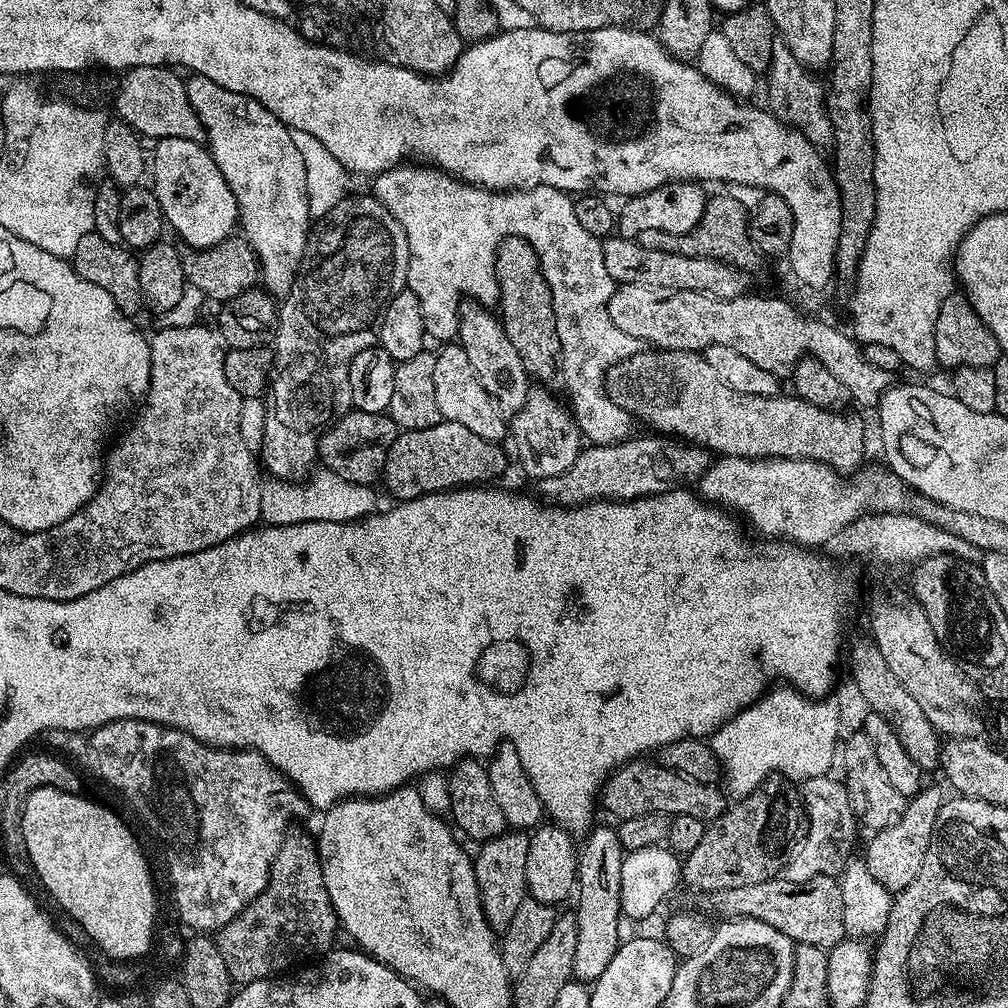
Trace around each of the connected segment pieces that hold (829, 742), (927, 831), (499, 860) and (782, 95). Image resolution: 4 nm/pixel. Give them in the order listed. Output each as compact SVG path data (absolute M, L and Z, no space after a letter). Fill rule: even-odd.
M776 686L772 692L767 691L757 701L748 705L716 729L709 737L712 752L720 760L726 782L727 795L734 800L744 799L757 791L770 777L778 772L792 780L801 782L810 777L828 774L832 769L834 754L838 752L840 737L840 712L830 698L811 698L791 686Z
M921 787L918 795L907 801L904 813L893 824L875 833L868 849L862 853L870 874L874 874L874 878L878 878L882 886L893 894L910 886L910 882L918 878L918 870L922 870L923 856L930 844L931 831L934 830L935 816L946 801L944 796L940 797L938 789L928 787Z
M505 830L493 840L485 840L479 845L480 853L474 856L474 874L482 898L482 910L493 932L503 934L506 926L514 918L518 906L526 899L526 854L529 833L524 830Z
M773 43L772 54L768 58L766 69L766 77L768 76L767 107L780 123L796 129L818 150L824 150L832 143L830 118L823 106L826 92L821 81L819 84L811 75L815 76L802 61L791 53L785 43Z

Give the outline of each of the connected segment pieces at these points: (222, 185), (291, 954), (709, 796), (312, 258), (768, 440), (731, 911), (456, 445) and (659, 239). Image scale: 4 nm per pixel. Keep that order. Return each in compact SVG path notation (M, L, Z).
M162 138L155 141L151 147L150 187L152 193L158 198L158 206L162 206L167 227L171 231L173 228L192 250L213 248L215 244L221 244L223 240L229 239L237 231L240 211L222 170L218 170L212 153L207 147L203 143L186 138Z
M296 836L293 840L292 837L285 839L284 844L280 847L280 852L274 858L271 870L268 871L268 884L262 890L262 894L258 894L258 898L254 898L250 901L250 903L242 910L242 914L240 916L235 916L235 918L233 918L226 927L215 933L214 939L216 945L218 946L218 950L222 954L222 958L226 958L226 970L230 970L232 979L237 985L243 986L249 984L250 982L254 982L255 980L266 980L269 978L279 977L281 974L287 973L284 971L286 971L287 968L294 967L299 960L308 960L311 956L321 955L320 957L323 957L325 954L333 951L335 944L332 943L336 940L336 932L338 933L336 911L332 905L330 894L324 885L322 866L320 865L320 857L317 849L314 847L313 841L311 844L310 841L303 840L302 837Z
M637 758L629 764L623 764L612 773L602 789L602 808L613 812L620 820L634 818L638 814L661 812L669 818L689 816L711 822L725 812L724 800L726 801L725 793L716 784L699 784L687 780L686 777L663 768L660 763L648 758Z
M374 198L352 199L338 202L334 210L315 221L308 233L300 271L296 273L296 285L278 308L280 321L274 341L274 375L270 380L272 404L270 400L270 419L264 425L262 439L263 467L266 472L268 467L269 477L278 480L303 481L317 463L324 431L353 411L350 362L354 354L377 343L386 306L406 288L408 243L402 226Z
M641 350L638 354L634 354L628 360L621 360L620 363L612 365L606 373L606 387L608 396L619 408L625 408L633 421L645 424L645 429L651 430L656 434L663 434L668 438L679 438L684 442L691 442L701 448L707 448L709 453L719 454L720 456L745 456L749 460L759 460L761 458L783 458L785 460L818 460L821 464L828 465L829 468L841 473L855 473L861 465L860 459L863 458L864 452L864 428L860 425L860 420L856 416L839 416L836 410L828 408L820 408L817 404L811 404L805 400L801 400L795 394L781 394L779 396L755 396L754 394L742 394L738 390L730 390L730 386L726 386L726 382L722 382L722 378L718 378L718 374L714 374L710 364L704 360L700 352L683 352L682 350L674 350L666 352L663 350Z
M834 876L810 878L807 884L799 884L785 878L758 882L754 886L722 888L715 893L716 908L724 918L754 918L782 930L786 938L796 944L809 944L830 950L845 939L842 918L842 890Z
M446 419L426 430L401 431L386 454L382 484L388 487L393 501L399 502L417 500L431 492L492 482L508 468L508 456L500 447L497 441L478 438L478 434L466 430L466 426L458 426L458 422Z
M709 195L702 218L694 231L675 236L674 234L666 234L662 230L642 230L642 234L638 234L635 240L642 246L646 246L646 250L666 250L687 256L710 256L714 260L736 262L739 261L739 256L743 254L744 247L747 249L750 244L748 239L749 219L749 213L732 195Z

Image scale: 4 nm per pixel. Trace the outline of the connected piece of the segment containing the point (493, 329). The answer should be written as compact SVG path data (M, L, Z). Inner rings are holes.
M464 302L460 306L460 330L458 343L466 350L466 358L470 358L470 366L474 366L474 374L482 382L486 394L496 403L501 416L511 418L522 410L528 397L530 374L524 368L522 358L510 338L506 338L504 325L495 315L492 316L487 307L479 302Z

